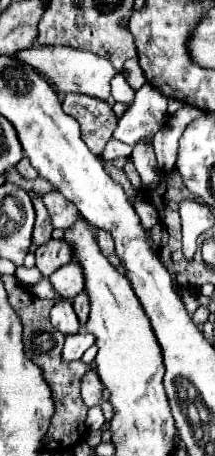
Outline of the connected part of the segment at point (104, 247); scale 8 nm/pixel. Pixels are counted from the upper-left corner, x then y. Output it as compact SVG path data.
M97 229L97 243L99 243L99 249L101 249L101 253L111 261L111 265L119 265L121 261L119 261L119 257L117 257L117 253L115 253L115 243L113 243L113 237L111 237L111 233L109 231L105 231L105 229Z

